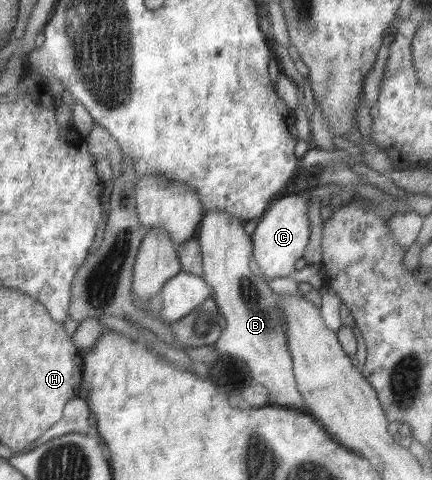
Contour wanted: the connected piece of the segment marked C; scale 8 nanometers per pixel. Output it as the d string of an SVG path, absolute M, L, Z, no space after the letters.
M291 195L281 199L275 207L261 219L255 234L255 256L259 269L271 279L293 277L297 273L297 263L305 257L307 245L311 243L311 219L309 219L309 199L301 195Z

